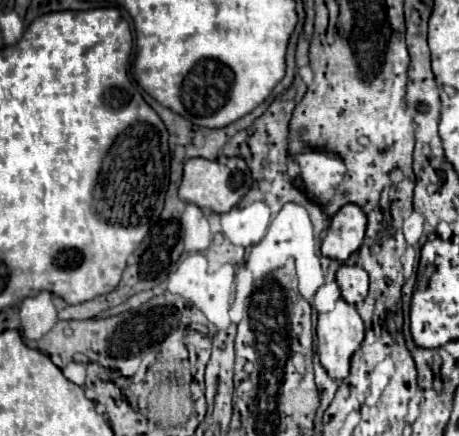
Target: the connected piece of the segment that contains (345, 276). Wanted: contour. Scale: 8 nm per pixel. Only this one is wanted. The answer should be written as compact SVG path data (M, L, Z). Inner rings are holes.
M340 266L336 272L336 284L348 304L360 304L368 294L368 274L360 266Z

